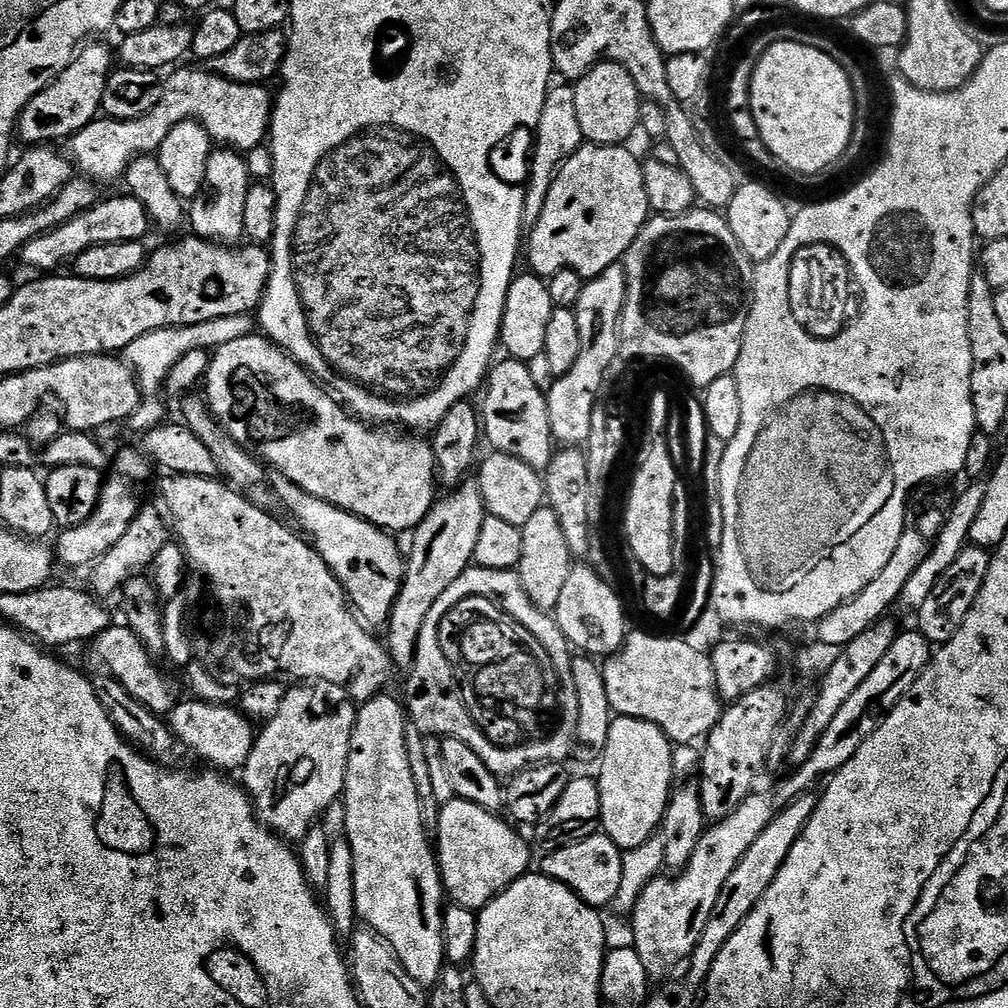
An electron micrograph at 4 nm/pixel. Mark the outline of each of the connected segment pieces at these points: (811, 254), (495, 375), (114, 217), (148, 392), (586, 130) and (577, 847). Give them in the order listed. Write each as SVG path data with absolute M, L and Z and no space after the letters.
M807 241L793 251L790 258L790 314L806 334L814 338L840 338L842 330L848 330L863 315L863 281L857 265L846 258L832 244Z
M509 359L491 369L486 382L488 393L482 404L482 432L495 451L508 452L537 470L547 469L554 453L550 410L545 389L536 385L527 363Z
M125 194L125 196L116 196L113 200L103 200L93 204L85 212L70 218L65 224L59 224L57 228L51 228L41 236L35 236L22 249L25 262L32 268L41 268L41 273L52 274L59 269L56 268L59 264L64 264L67 260L68 263L75 261L76 256L85 252L90 246L145 239L148 226L150 228L150 219L146 206L138 197Z
M244 313L211 319L210 322L184 325L180 328L160 328L157 331L148 332L142 338L135 339L134 342L128 344L124 350L124 358L136 374L143 394L142 403L136 413L137 417L152 418L151 423L156 426L163 423L165 419L164 408L157 403L157 394L159 390L161 392L163 389L169 370L186 354L200 348L205 350L218 349L222 345L237 341L238 338L253 335L257 328L258 324L255 317L249 313Z
M596 64L585 76L575 81L574 110L578 110L578 126L589 144L620 146L623 140L638 132L642 97L634 78L620 64Z
M597 834L590 838L582 838L582 842L574 842L562 846L558 850L547 853L543 857L543 875L551 880L557 880L575 892L597 910L604 910L607 904L615 901L618 890L622 886L622 872L624 870L624 852L610 837Z

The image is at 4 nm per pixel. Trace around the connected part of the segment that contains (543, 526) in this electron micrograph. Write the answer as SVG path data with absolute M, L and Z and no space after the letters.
M542 506L531 516L530 522L522 525L522 531L524 538L518 573L523 586L537 607L543 610L555 609L562 594L562 586L566 586L566 578L570 578L574 567L574 557L567 545L558 514L551 506Z

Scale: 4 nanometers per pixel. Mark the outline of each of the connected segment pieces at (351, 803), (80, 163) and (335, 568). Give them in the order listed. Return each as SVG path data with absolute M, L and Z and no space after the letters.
M377 694L370 700L363 701L359 705L356 713L356 725L350 738L350 758L348 759L348 769L344 779L344 794L342 805L344 804L344 832L349 846L353 850L354 856L354 898L356 899L356 915L367 927L372 928L394 950L394 954L406 966L406 974L414 978L414 982L425 986L434 986L440 981L440 975L444 973L446 967L446 957L444 954L444 910L446 907L446 893L444 890L444 879L440 876L440 862L437 853L434 851L433 841L430 833L424 828L422 806L419 802L418 790L414 782L413 770L410 770L410 754L408 753L408 725L406 719L406 708L392 696Z
M204 66L184 67L177 67L171 73L173 76L164 80L164 93L158 106L145 116L133 120L97 118L71 137L71 159L85 177L96 182L119 181L133 159L155 153L170 130L183 120L196 120L208 129L217 145L235 148L241 154L248 154L265 143L272 123L274 96L263 83L239 84Z
M273 471L270 484L271 480L277 494L294 511L300 512L301 526L309 532L307 535L316 553L322 557L328 569L343 586L351 607L369 625L387 625L406 575L406 556L404 560L399 546L396 545L397 537L383 528L377 528L369 520L363 520L361 516L353 516L351 512L344 512L341 508L310 495L294 482L287 480L281 472Z

